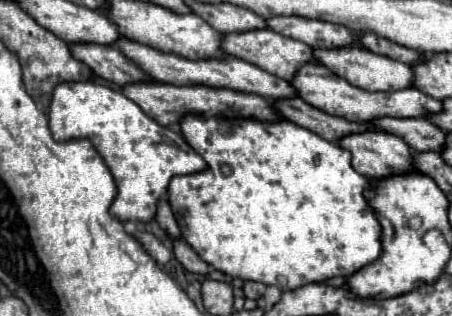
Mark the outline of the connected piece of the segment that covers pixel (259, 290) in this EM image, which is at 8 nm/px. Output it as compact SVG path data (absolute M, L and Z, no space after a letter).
M245 282L245 286L243 286L245 296L247 298L253 298L253 300L261 298L265 294L265 290L267 290L267 286L265 284L259 284L259 282Z

